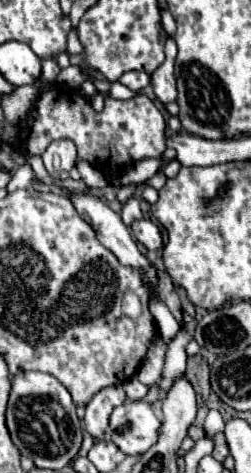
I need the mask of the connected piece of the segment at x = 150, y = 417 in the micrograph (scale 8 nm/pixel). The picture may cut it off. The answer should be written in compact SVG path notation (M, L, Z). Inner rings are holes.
M129 402L117 406L109 422L113 444L131 456L147 452L157 442L159 428L161 420L147 402Z

